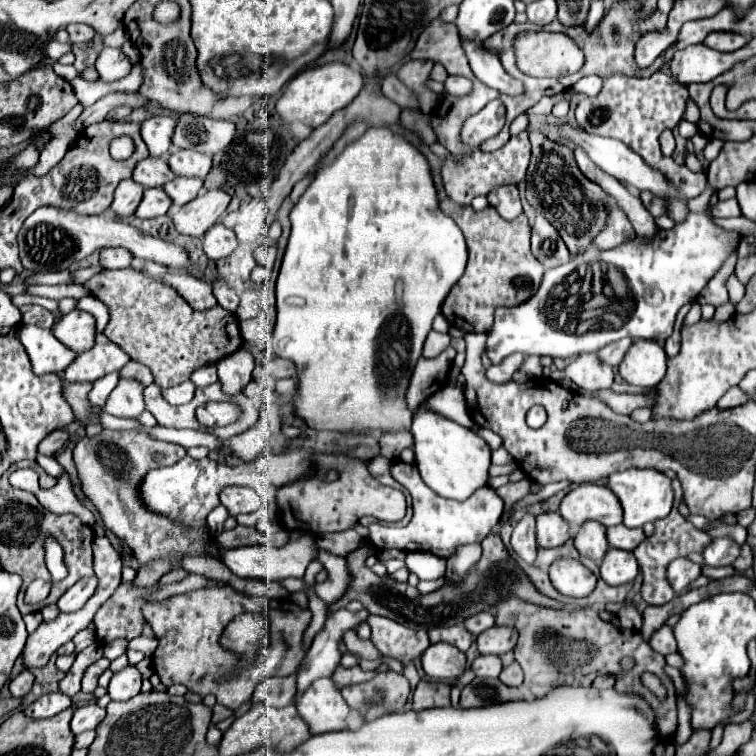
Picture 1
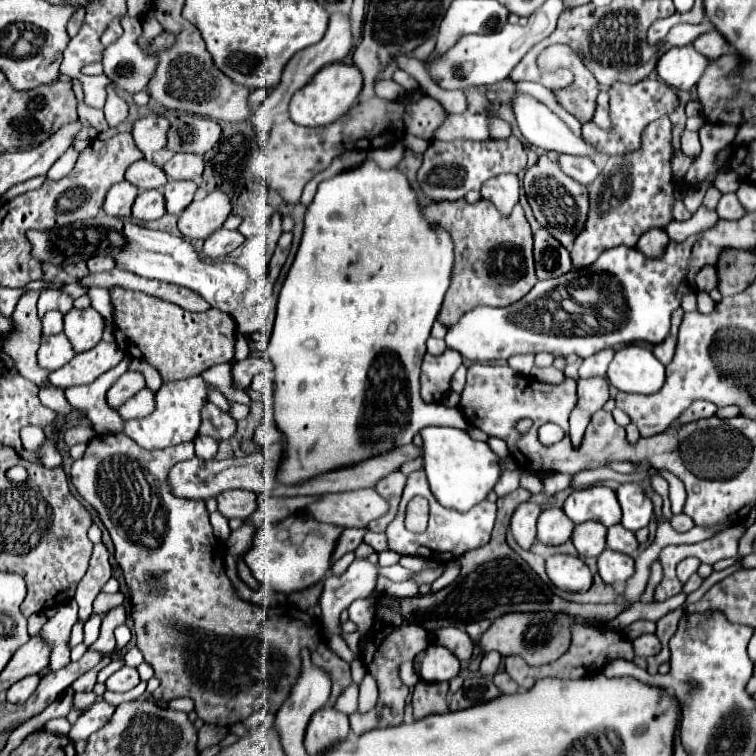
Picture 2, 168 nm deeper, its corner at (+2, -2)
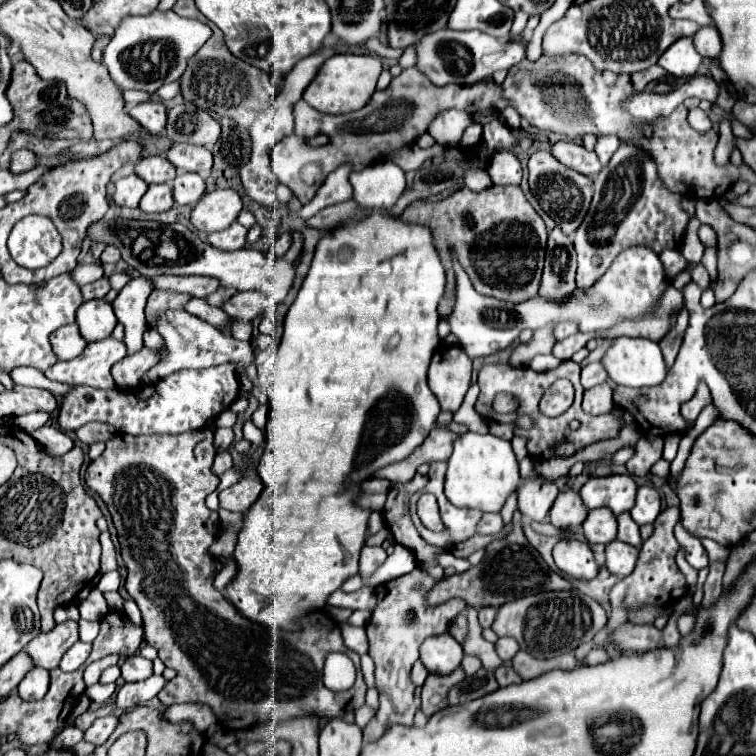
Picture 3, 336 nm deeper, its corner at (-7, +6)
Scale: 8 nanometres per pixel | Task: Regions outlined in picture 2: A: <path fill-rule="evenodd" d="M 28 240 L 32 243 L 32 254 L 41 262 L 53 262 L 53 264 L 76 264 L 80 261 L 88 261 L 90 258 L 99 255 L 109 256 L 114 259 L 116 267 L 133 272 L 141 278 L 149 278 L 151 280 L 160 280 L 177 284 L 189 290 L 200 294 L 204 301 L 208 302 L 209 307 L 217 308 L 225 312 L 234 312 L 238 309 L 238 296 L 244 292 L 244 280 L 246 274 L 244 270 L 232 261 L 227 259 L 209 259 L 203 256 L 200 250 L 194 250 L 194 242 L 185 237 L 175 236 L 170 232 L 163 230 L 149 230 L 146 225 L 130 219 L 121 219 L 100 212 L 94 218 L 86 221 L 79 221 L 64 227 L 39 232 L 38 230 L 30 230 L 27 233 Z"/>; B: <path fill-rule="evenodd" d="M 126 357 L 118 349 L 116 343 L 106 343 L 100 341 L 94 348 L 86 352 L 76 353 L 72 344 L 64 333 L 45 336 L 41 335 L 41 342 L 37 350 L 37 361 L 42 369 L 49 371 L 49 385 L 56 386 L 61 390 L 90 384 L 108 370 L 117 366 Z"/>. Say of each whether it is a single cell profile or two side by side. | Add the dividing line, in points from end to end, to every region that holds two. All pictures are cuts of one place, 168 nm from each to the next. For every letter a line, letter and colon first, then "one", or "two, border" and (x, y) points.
A: one
B: two, border (76, 353), (58, 369), (49, 371)

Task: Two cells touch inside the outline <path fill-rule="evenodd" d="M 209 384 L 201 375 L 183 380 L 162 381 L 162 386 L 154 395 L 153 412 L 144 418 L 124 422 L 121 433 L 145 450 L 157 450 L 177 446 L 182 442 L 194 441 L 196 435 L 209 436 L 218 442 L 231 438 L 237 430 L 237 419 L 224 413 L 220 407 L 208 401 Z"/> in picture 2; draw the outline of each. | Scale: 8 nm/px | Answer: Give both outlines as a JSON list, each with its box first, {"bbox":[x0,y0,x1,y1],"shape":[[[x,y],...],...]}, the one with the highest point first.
[{"bbox":[121,375,209,450],"shape":[[[201,375],[171,382],[162,381],[162,386],[154,395],[153,412],[144,418],[126,420],[121,433],[145,450],[169,448],[182,442],[194,441],[196,435],[199,435],[201,410],[208,401],[208,392],[209,384]]]},{"bbox":[199,401,237,442],"shape":[[[206,401],[201,410],[199,435],[209,436],[218,442],[231,438],[237,430],[237,419],[224,413],[211,401]]]}]

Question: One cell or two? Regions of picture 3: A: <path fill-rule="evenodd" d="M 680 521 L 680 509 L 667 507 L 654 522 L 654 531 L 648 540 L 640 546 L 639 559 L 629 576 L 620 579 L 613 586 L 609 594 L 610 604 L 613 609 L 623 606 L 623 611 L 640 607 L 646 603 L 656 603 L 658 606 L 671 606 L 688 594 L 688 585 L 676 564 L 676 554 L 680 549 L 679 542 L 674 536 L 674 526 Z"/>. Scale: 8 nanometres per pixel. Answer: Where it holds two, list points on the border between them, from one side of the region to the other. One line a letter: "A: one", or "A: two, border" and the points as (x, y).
A: one

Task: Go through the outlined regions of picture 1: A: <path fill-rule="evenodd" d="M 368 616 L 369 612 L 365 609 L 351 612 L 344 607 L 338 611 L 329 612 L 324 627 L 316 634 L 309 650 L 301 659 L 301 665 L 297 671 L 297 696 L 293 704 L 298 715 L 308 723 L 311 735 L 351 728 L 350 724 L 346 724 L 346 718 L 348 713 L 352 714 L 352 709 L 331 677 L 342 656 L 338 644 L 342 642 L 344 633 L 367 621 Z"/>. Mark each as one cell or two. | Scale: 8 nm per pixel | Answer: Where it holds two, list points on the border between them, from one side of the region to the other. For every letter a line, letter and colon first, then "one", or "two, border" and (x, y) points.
A: two, border (330, 677), (318, 677), (308, 687), (297, 693)

